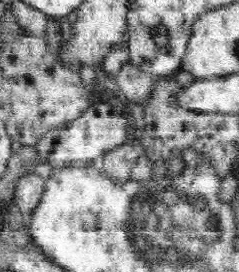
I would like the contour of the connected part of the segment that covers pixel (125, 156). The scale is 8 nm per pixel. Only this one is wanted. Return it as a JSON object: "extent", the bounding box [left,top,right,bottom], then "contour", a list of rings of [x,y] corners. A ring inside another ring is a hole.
{"extent":[95,144,144,182],"contour":[[[130,144],[114,146],[113,149],[104,152],[95,164],[101,168],[101,175],[107,179],[125,182],[130,180],[132,167],[138,158],[144,156],[141,145]]]}

